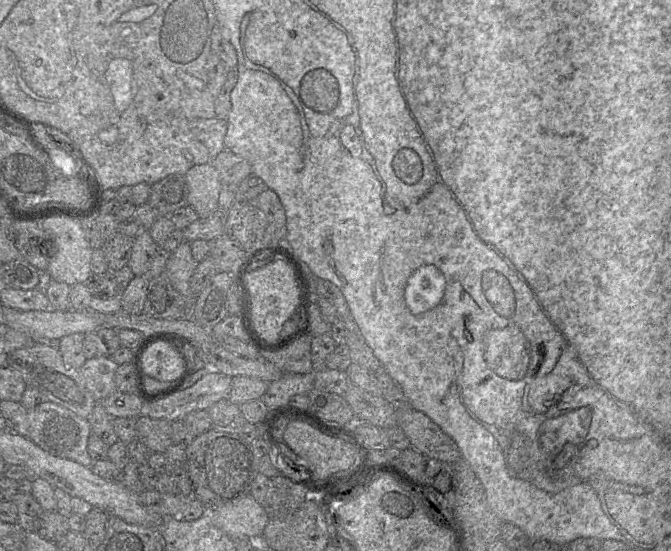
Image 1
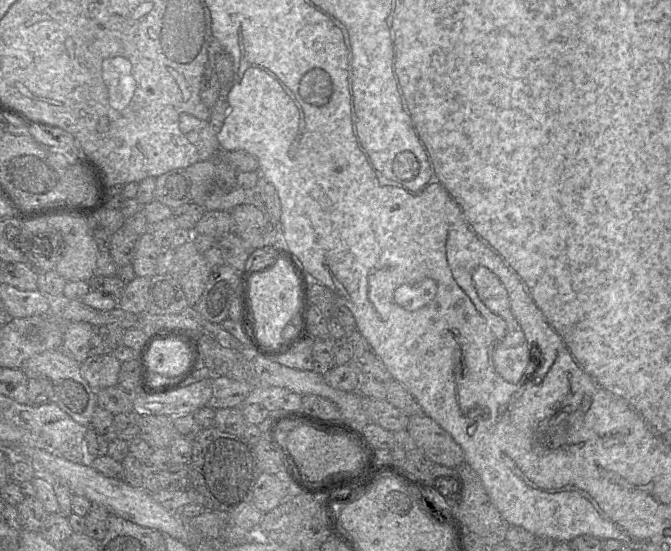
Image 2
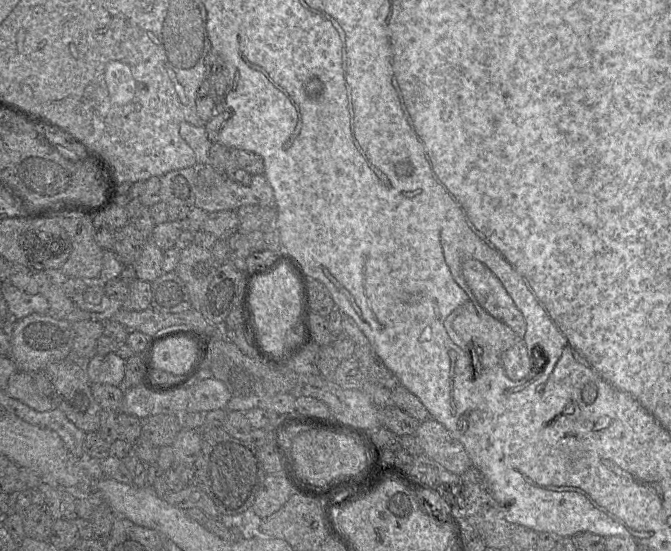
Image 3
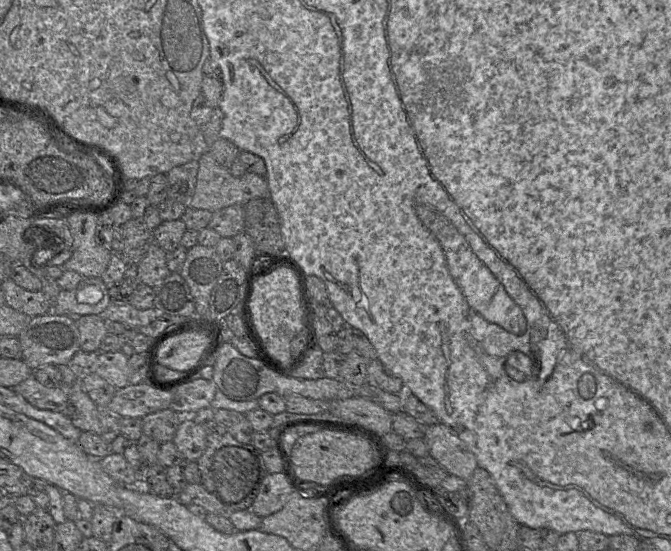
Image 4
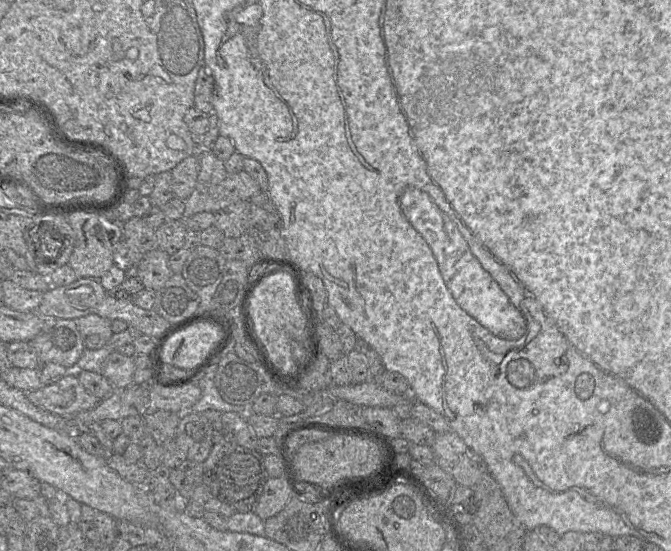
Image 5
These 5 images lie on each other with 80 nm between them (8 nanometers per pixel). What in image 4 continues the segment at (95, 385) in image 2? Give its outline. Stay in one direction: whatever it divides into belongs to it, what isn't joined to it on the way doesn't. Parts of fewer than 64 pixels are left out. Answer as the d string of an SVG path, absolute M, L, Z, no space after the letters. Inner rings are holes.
M121 351L99 352L92 372L111 383L116 389L129 385L128 359Z

